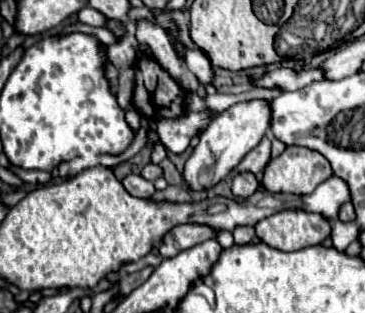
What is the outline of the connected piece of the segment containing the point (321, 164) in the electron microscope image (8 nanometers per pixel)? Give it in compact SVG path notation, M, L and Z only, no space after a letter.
M294 145L286 147L280 157L266 165L262 185L272 193L308 195L332 175L332 167L324 155L308 147Z

